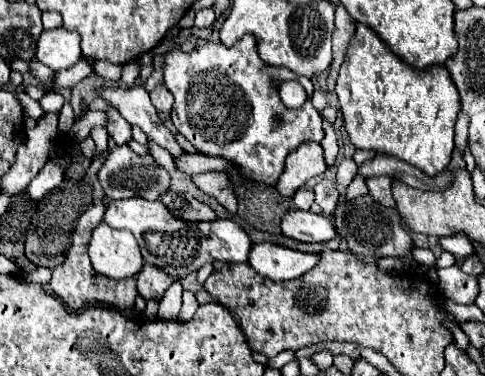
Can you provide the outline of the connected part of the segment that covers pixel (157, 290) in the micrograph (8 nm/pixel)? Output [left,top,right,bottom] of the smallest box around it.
[138,264,174,300]

